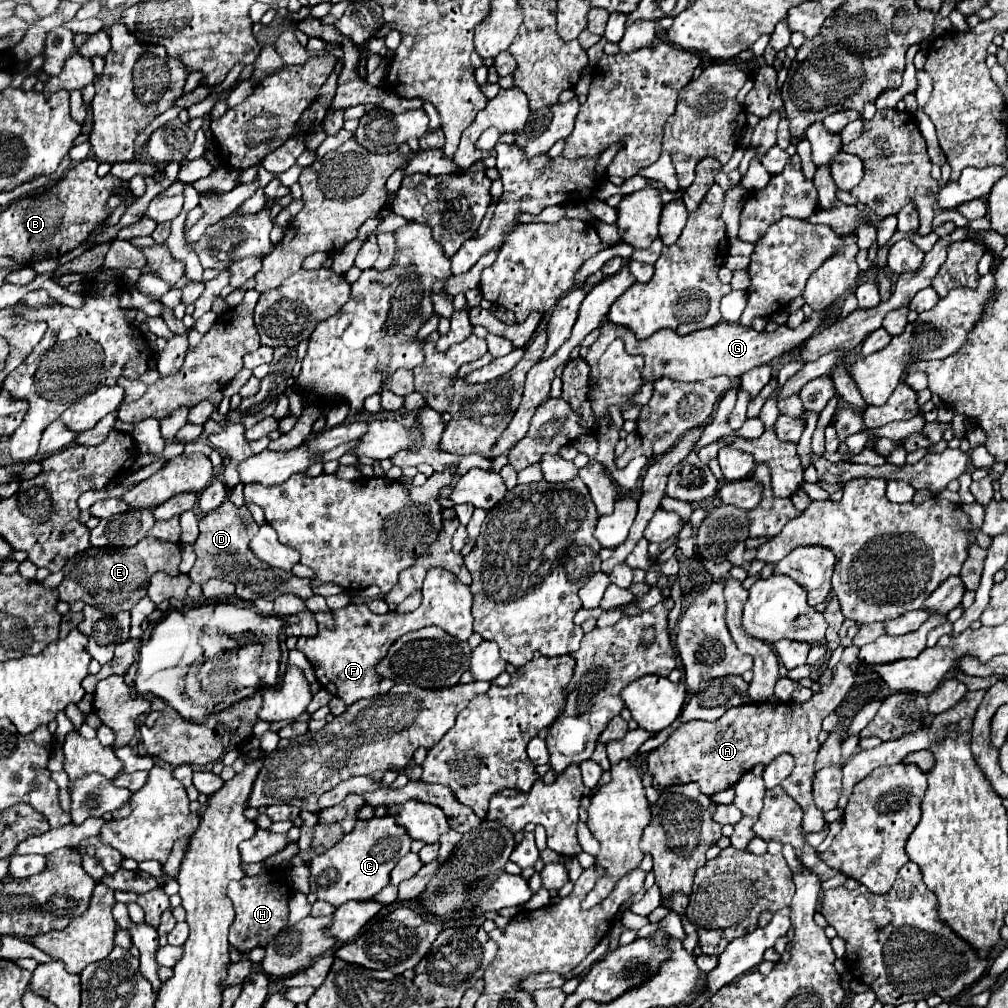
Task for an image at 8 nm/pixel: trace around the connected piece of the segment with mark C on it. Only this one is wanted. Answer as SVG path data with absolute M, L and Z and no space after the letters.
M392 816L358 820L354 830L346 834L340 844L334 844L334 848L310 862L310 892L332 906L348 900L372 900L384 886L390 884L390 870L396 866L400 856L410 852L410 844L412 838L406 834L406 828L396 824Z

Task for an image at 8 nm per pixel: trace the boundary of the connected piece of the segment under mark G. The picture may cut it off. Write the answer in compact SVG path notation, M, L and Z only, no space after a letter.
M814 312L796 330L792 330L788 326L780 326L772 334L770 332L756 332L754 328L742 328L740 324L722 322L718 326L704 328L704 330L698 330L698 332L692 332L692 334L686 334L686 336L680 336L674 330L658 330L656 334L652 334L646 340L638 340L630 330L626 330L622 326L614 326L612 322L606 322L602 326L600 338L590 346L586 360L588 360L590 368L592 368L590 376L596 376L598 358L604 354L608 344L614 338L620 336L626 342L626 352L644 356L644 360L646 360L644 370L642 370L644 380L658 380L662 376L670 376L674 380L694 382L694 380L706 380L706 378L720 376L720 374L736 378L736 376L742 376L748 370L752 370L756 366L762 366L762 364L768 364L770 360L778 358L780 354L800 346L804 340L808 340L814 334L814 330L820 326L824 316L826 316L826 312Z

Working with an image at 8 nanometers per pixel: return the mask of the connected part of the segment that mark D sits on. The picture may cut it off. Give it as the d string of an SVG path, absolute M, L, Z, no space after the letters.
M226 500L220 508L216 508L216 512L208 512L206 516L202 516L200 536L194 544L194 552L198 558L196 558L194 568L190 570L192 582L202 586L212 576L226 578L236 586L236 596L242 600L250 600L250 602L256 602L258 598L274 600L284 594L296 594L302 600L308 600L310 596L314 596L314 590L310 588L308 578L298 578L292 572L286 572L282 568L274 568L266 562L260 562L248 550L248 542L252 540L252 536L256 532L258 532L258 524L246 510L246 506L236 508L230 500Z

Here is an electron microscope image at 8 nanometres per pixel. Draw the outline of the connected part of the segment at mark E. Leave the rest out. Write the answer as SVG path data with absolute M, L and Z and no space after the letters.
M142 538L132 548L88 548L86 552L68 560L68 564L64 566L66 576L64 576L64 582L58 586L58 594L60 594L60 600L64 600L68 604L82 600L84 604L90 604L96 608L110 606L110 612L132 610L134 604L138 604L138 600L146 596L150 576L156 572L166 572L170 576L176 576L176 574L180 574L178 564L180 564L180 546L158 540L158 538Z

